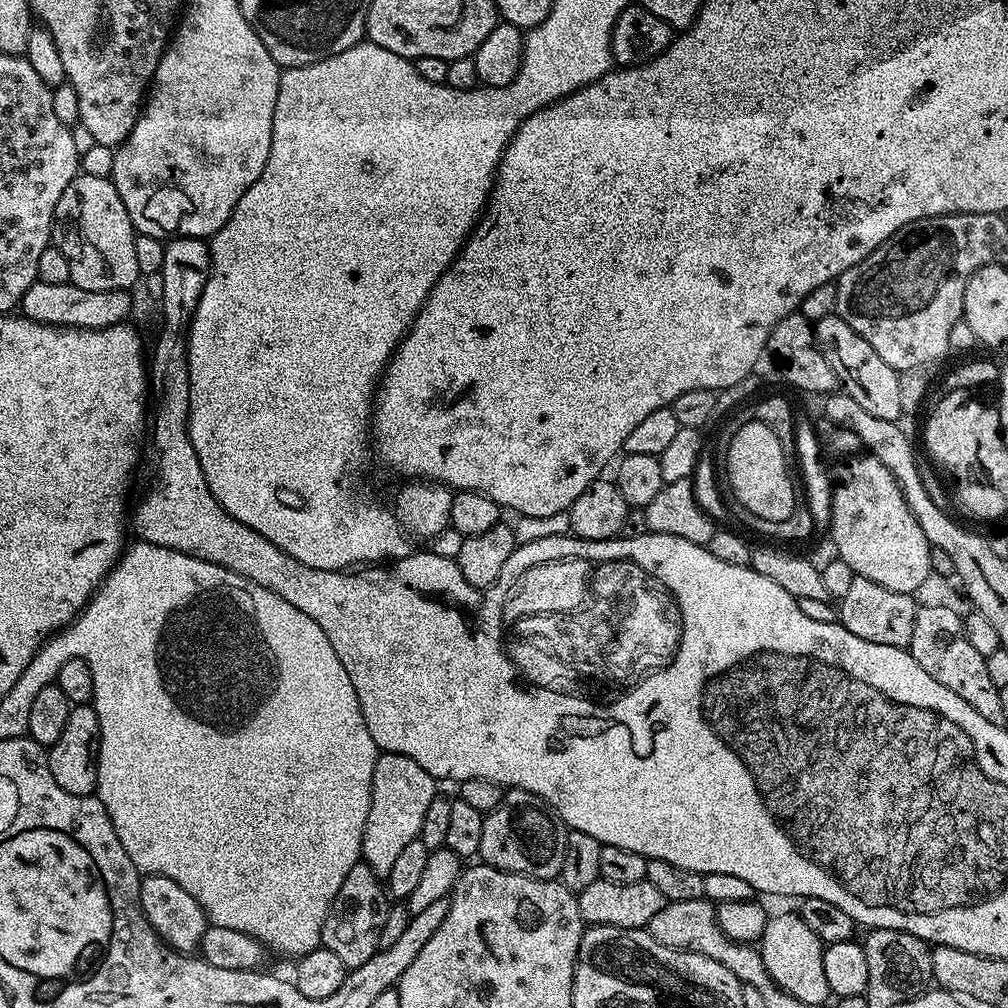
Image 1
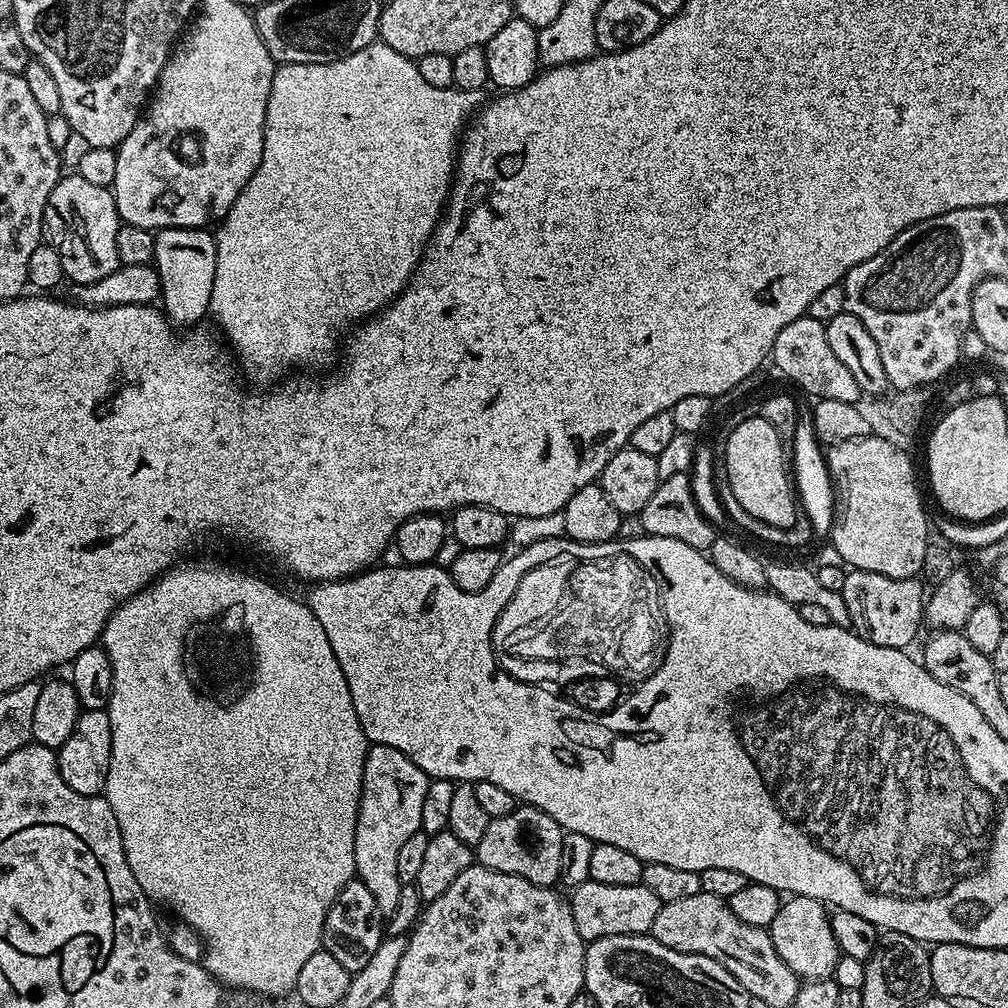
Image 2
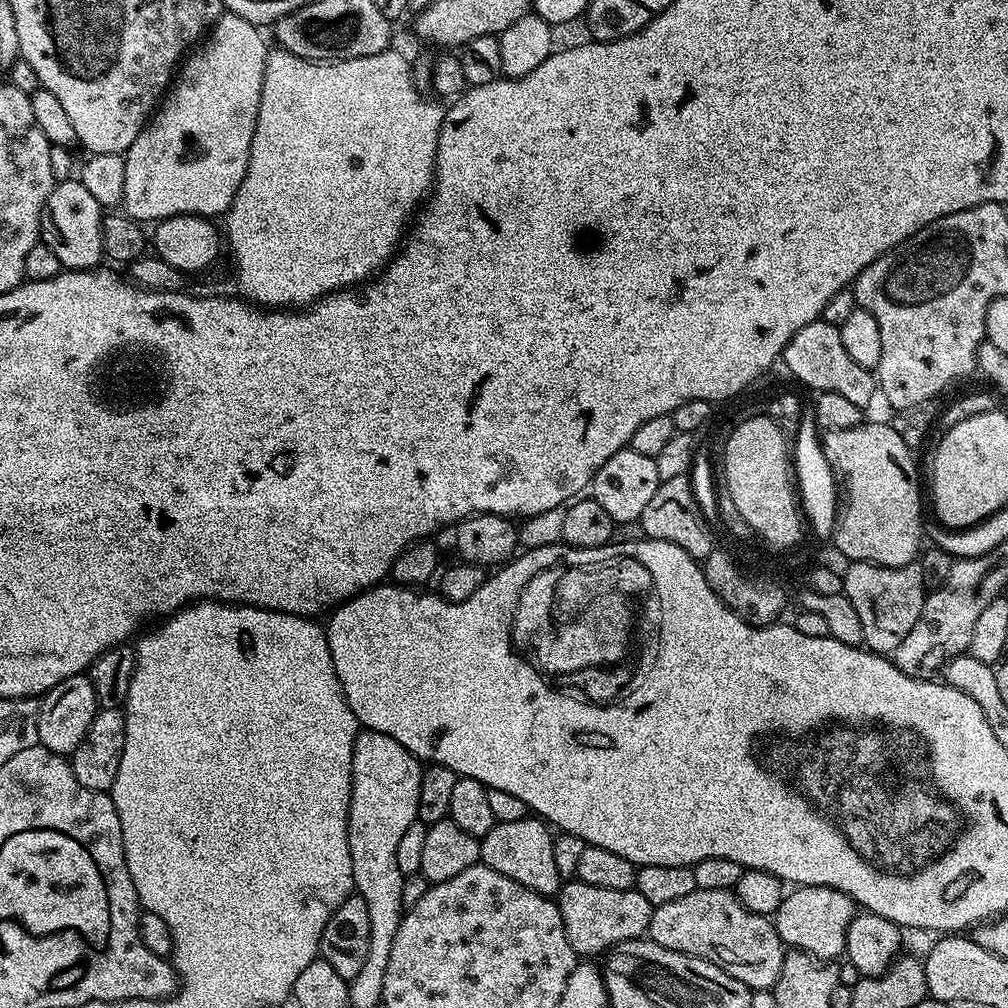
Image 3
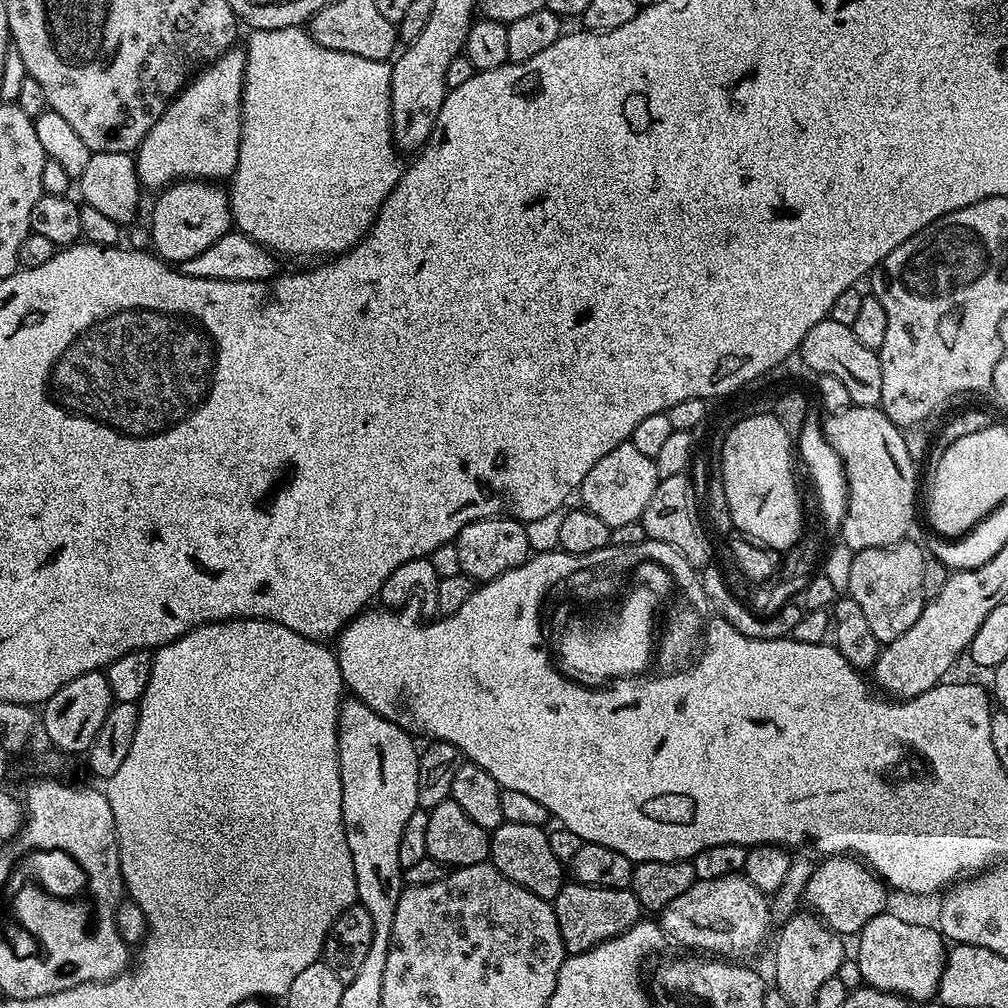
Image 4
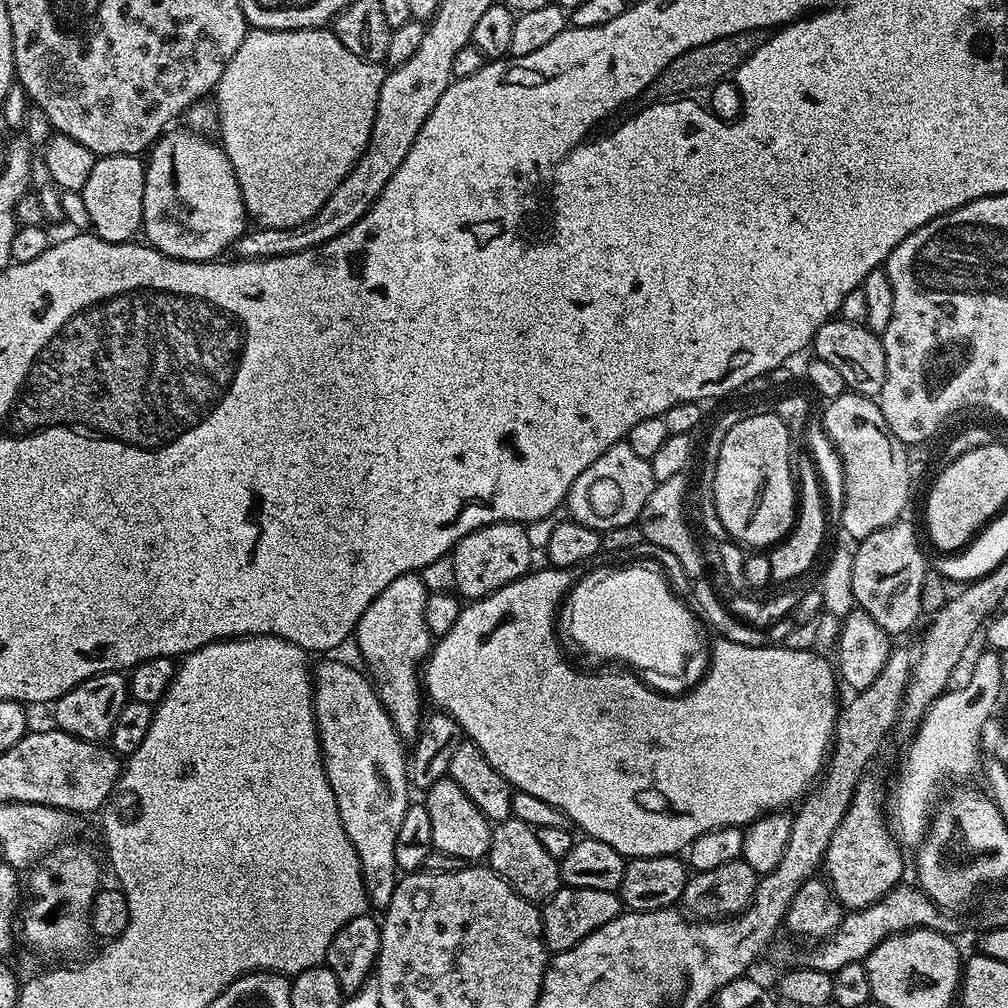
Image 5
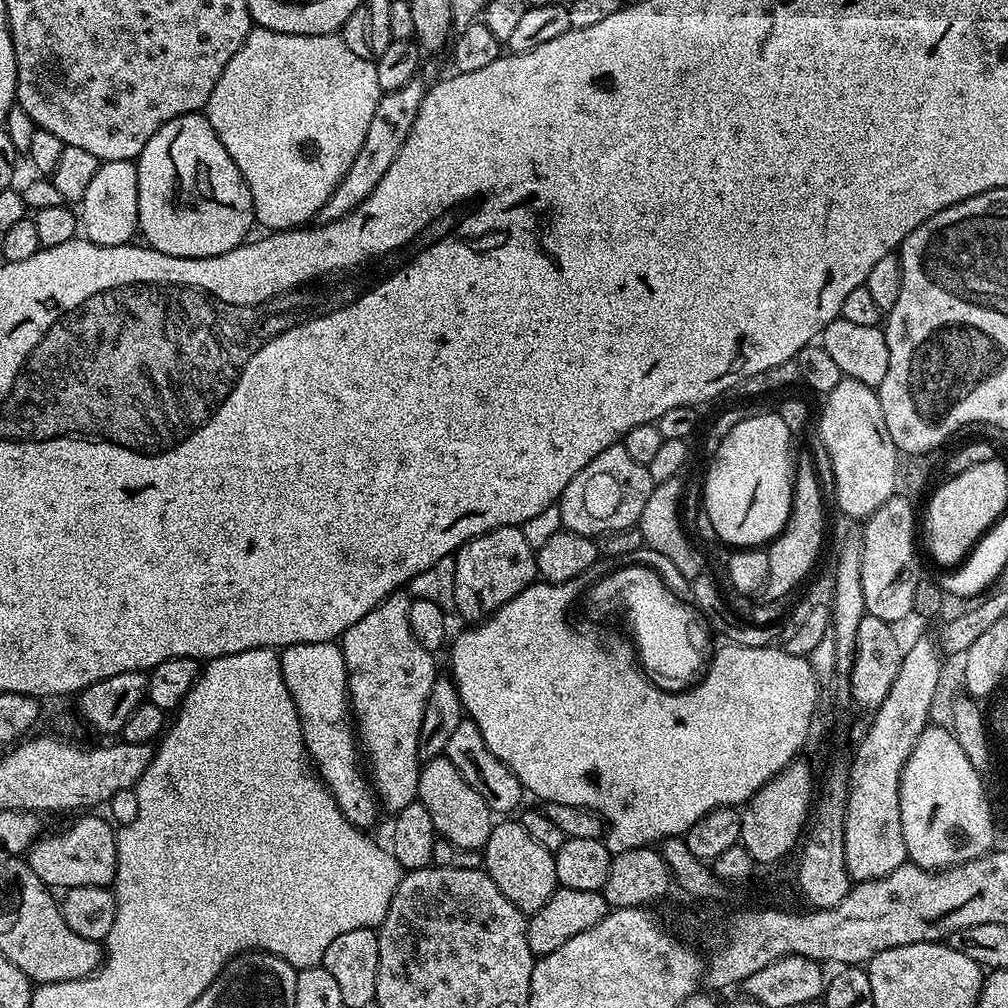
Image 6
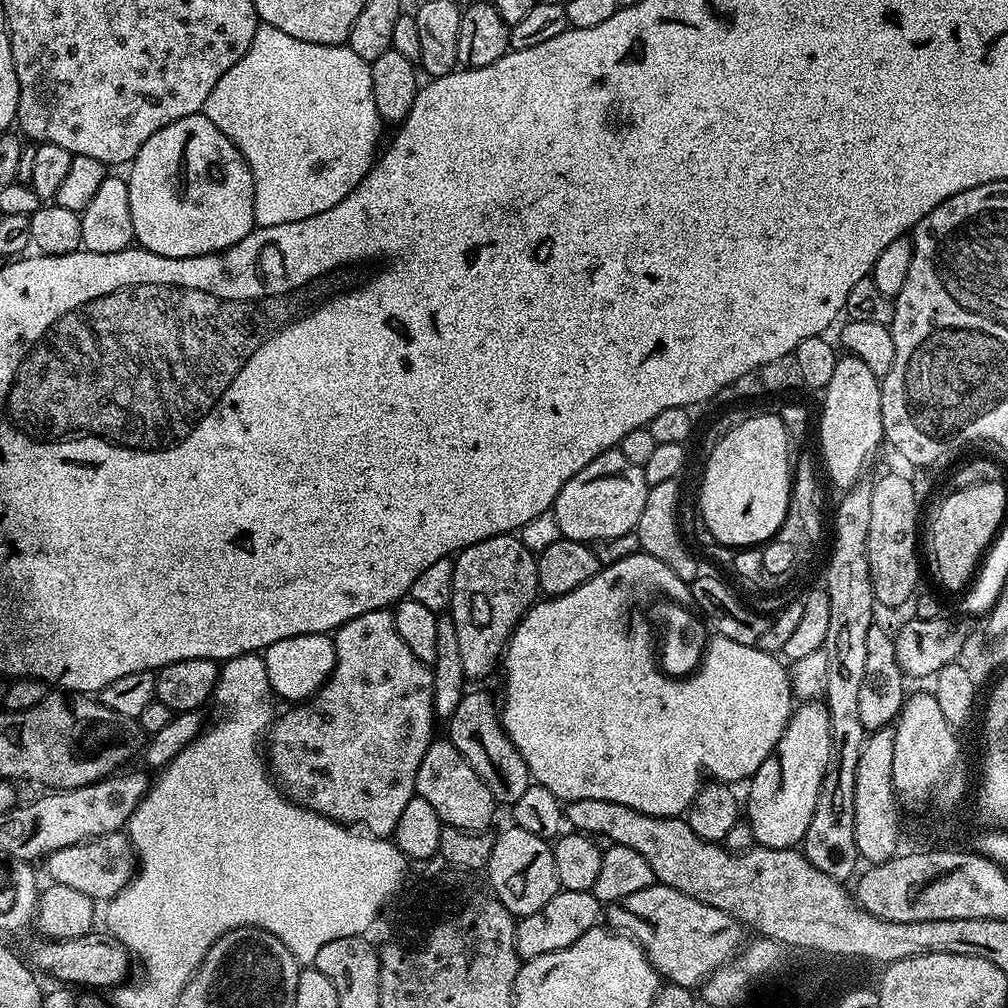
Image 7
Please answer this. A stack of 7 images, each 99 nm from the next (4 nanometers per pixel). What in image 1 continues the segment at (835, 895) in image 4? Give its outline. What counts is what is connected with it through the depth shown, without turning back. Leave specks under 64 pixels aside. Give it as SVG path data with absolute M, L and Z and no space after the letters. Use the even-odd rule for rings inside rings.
M784 912L781 916L769 915L766 930L758 942L760 957L770 974L773 984L790 994L805 1006L824 1004L830 1000L828 983L826 982L826 966L824 965L824 941L802 922L798 914L792 916Z

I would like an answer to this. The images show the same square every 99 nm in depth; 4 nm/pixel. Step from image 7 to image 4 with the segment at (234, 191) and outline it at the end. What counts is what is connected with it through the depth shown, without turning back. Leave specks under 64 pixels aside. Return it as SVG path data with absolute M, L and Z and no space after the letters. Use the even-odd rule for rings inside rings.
M177 180L159 193L152 208L152 244L155 255L165 262L179 262L202 254L233 227L230 196L219 183Z

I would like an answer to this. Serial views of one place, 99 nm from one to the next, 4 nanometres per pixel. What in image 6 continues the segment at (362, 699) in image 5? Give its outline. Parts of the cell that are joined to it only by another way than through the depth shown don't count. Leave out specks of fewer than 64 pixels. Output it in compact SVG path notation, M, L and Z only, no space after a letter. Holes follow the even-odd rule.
M331 640L302 642L283 649L279 658L282 676L300 715L304 746L315 771L336 799L336 805L345 818L355 828L371 829L371 824L382 813L382 805L370 783L369 773L362 767L362 756L358 751L358 732L354 727L348 698L348 671L344 651L340 649L339 643Z

